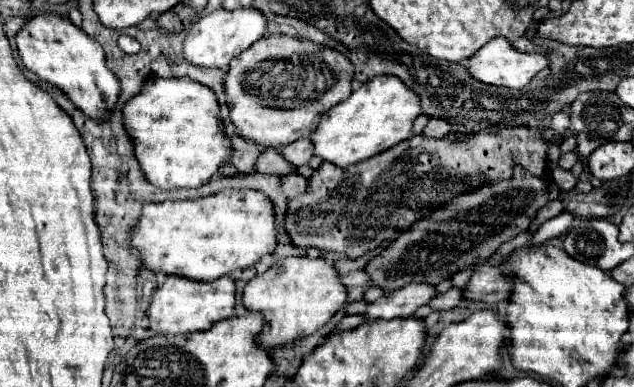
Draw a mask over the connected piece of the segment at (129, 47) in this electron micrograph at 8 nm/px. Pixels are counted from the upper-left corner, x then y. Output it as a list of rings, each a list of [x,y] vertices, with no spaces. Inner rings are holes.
[[[122,34],[117,42],[121,50],[127,54],[136,54],[140,51],[139,42],[131,36]]]

